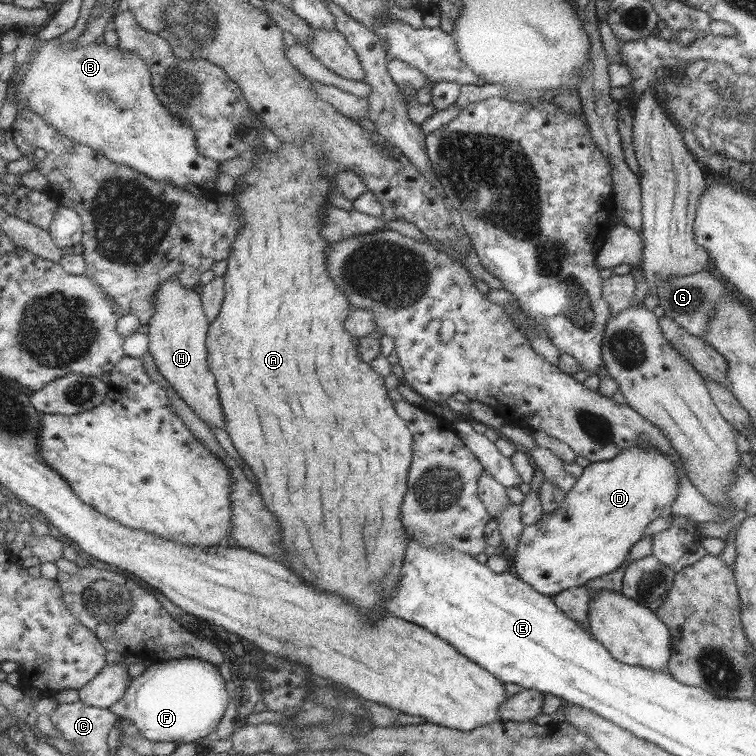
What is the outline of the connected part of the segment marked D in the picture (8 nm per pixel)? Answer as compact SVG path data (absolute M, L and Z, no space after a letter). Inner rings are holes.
M643 445L634 447L633 449L626 449L625 451L622 450L617 457L611 458L609 461L590 462L589 465L582 468L582 474L576 478L574 486L566 492L563 500L557 505L557 508L555 508L553 512L542 513L541 517L533 524L524 526L520 534L519 544L514 550L515 557L513 557L510 562L513 568L515 568L517 578L520 578L524 583L528 583L528 586L531 586L533 590L540 594L553 598L563 590L584 586L587 580L591 580L591 578L599 578L599 576L603 576L603 574L609 574L609 572L617 570L619 566L624 564L629 549L633 548L633 545L643 537L643 529L647 527L647 524L657 518L664 518L666 516L668 507L671 506L671 503L673 503L673 500L677 497L679 472L677 466L671 463L669 458L666 458L663 454L658 454L652 447Z

